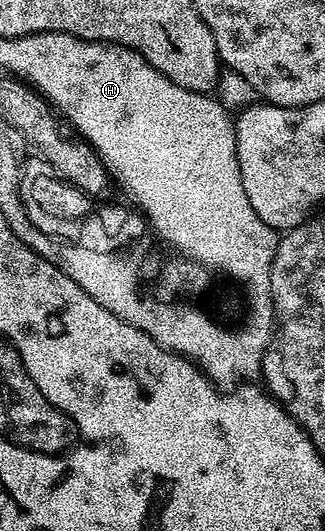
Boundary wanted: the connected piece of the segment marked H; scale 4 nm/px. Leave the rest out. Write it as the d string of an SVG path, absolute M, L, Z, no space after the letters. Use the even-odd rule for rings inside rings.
M48 32L48 40L36 40L36 48L40 48L40 80L52 80L52 88L48 88L48 92L52 92L52 97L47 99L47 103L58 106L58 110L60 110L60 114L62 114L62 120L64 120L64 124L68 126L70 134L82 134L82 138L88 143L88 148L94 150L94 162L96 162L96 166L102 170L104 180L106 180L108 184L116 184L117 189L122 193L123 199L125 196L125 198L128 199L146 219L148 219L149 226L156 231L155 236L154 233L148 232L148 230L138 230L138 238L134 238L134 240L131 240L129 243L126 242L126 238L124 238L125 242L116 242L116 240L110 240L110 242L108 242L108 240L104 238L104 254L96 254L96 252L94 252L94 254L92 254L92 252L90 252L90 254L84 254L84 252L78 254L78 250L74 250L74 252L72 252L74 256L68 256L70 262L64 262L64 264L70 264L70 266L62 266L62 252L60 252L60 254L54 252L54 256L48 252L44 256L47 260L49 260L49 258L54 258L54 264L59 266L67 276L74 278L74 282L78 282L78 286L82 286L82 290L86 290L86 294L90 294L90 298L94 298L94 302L106 306L106 310L110 310L110 314L122 318L130 326L134 326L138 330L150 334L150 338L154 338L154 342L158 342L162 347L168 349L169 352L176 352L180 356L185 356L186 359L192 361L192 363L195 364L213 384L219 386L221 389L232 390L241 382L255 381L252 379L260 372L260 363L264 360L264 351L267 350L268 343L270 343L271 340L274 340L274 313L272 310L272 295L270 294L270 270L272 269L272 263L274 262L274 254L276 253L278 232L277 229L266 226L266 222L262 222L262 218L258 218L258 214L254 214L254 206L250 206L250 198L246 198L246 190L242 190L242 174L238 170L238 158L236 157L236 125L229 110L218 101L215 95L205 94L203 92L191 92L182 86L178 86L174 82L170 82L170 78L166 78L166 74L162 74L154 66L150 66L150 62L146 62L144 56L139 56L134 49L128 48L124 44L105 44L102 40L79 40L77 36L71 36L65 32ZM78 256L84 256L84 258L86 258L86 260L82 260L82 266L80 266L80 262L74 262L74 258L78 258ZM144 268L149 268L150 271L156 272L157 284L140 284L140 279L144 276Z

